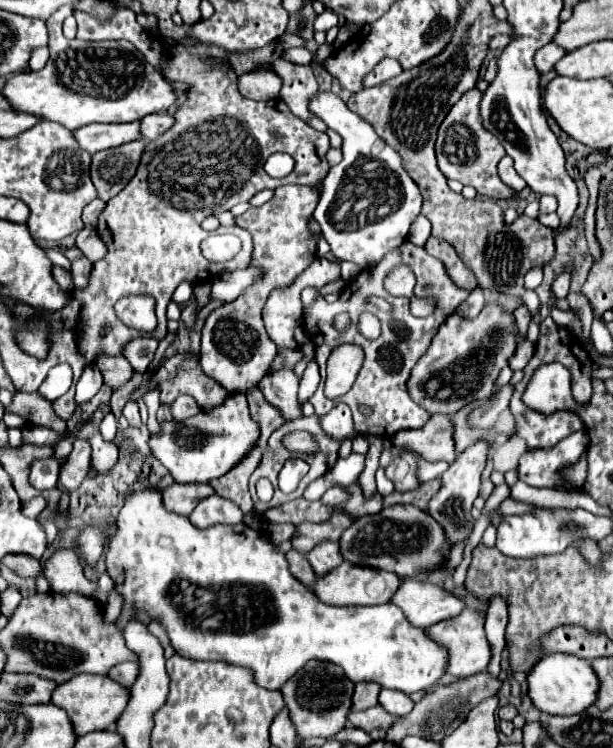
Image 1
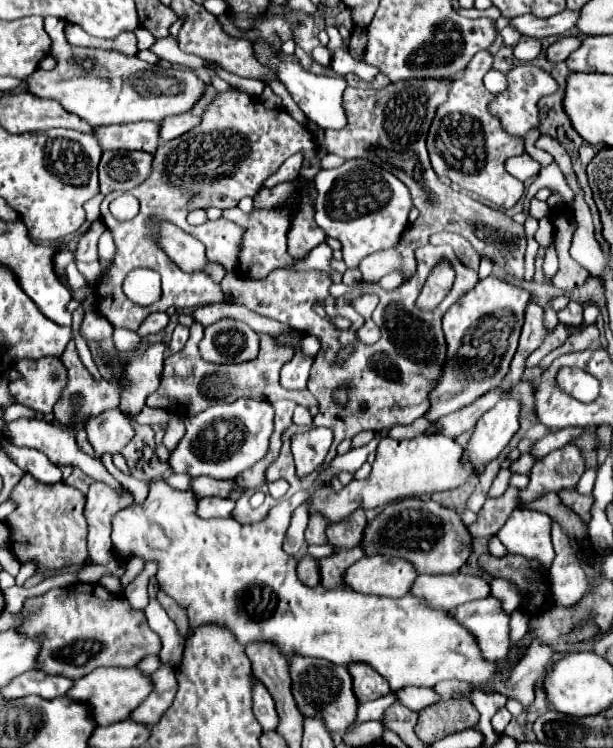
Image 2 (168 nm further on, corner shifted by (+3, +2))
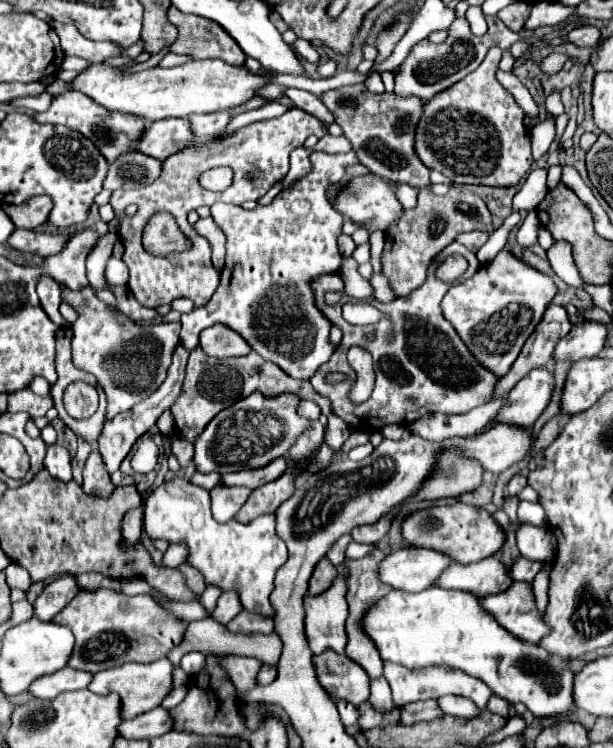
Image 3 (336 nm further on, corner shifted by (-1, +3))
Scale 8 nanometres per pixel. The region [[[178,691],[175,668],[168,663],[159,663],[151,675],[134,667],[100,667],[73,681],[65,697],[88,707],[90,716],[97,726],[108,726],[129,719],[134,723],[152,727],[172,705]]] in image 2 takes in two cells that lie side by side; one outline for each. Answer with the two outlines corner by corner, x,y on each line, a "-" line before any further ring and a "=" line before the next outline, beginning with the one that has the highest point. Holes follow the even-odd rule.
159,663
158,669
150,675
152,692
129,715
129,720
140,725
152,727
162,718
164,712
172,705
178,691
175,668
168,663
=
100,667
88,672
84,677
73,681
73,685
65,697
88,707
90,716
97,726
108,726
129,719
132,711
152,692
150,675
134,667

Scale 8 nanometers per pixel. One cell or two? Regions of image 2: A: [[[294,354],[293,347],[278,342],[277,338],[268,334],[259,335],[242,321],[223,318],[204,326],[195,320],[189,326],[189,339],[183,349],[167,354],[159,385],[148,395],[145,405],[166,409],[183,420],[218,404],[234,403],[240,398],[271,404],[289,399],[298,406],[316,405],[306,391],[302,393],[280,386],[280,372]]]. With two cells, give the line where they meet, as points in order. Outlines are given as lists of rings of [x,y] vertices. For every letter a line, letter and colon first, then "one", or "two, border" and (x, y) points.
A: two, border (205, 326), (198, 352), (207, 361), (219, 364), (254, 359), (259, 351), (260, 335)

